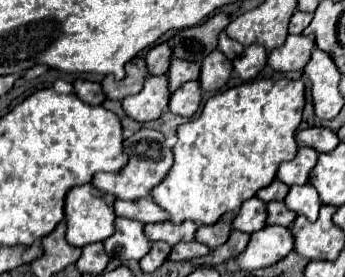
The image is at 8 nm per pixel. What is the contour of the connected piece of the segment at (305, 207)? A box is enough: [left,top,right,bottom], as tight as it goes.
[285,184,321,222]

